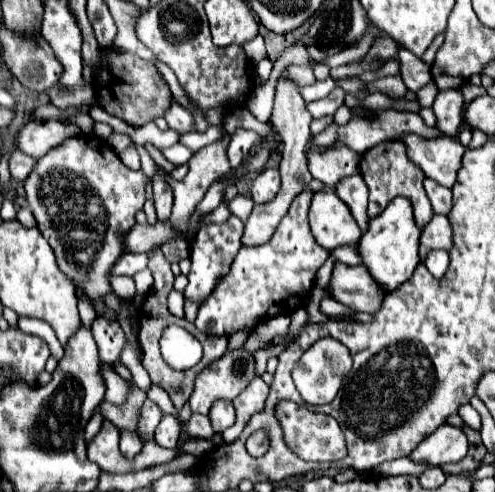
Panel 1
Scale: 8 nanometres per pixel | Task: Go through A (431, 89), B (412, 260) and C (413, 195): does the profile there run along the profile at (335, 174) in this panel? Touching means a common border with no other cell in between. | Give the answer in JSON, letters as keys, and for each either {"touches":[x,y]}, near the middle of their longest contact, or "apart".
{"A":"apart","B":"apart","C":{"touches":[358,163]}}

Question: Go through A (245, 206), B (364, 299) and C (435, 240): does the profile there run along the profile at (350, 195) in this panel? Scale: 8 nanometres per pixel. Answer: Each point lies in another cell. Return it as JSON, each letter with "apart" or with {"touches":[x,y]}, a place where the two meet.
{"A":"apart","B":"apart","C":"apart"}

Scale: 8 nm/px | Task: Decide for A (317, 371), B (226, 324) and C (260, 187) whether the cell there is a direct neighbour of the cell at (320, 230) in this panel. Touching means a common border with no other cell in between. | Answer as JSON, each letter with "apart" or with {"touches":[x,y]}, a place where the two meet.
{"A":"apart","B":{"touches":[309,226]},"C":"apart"}

